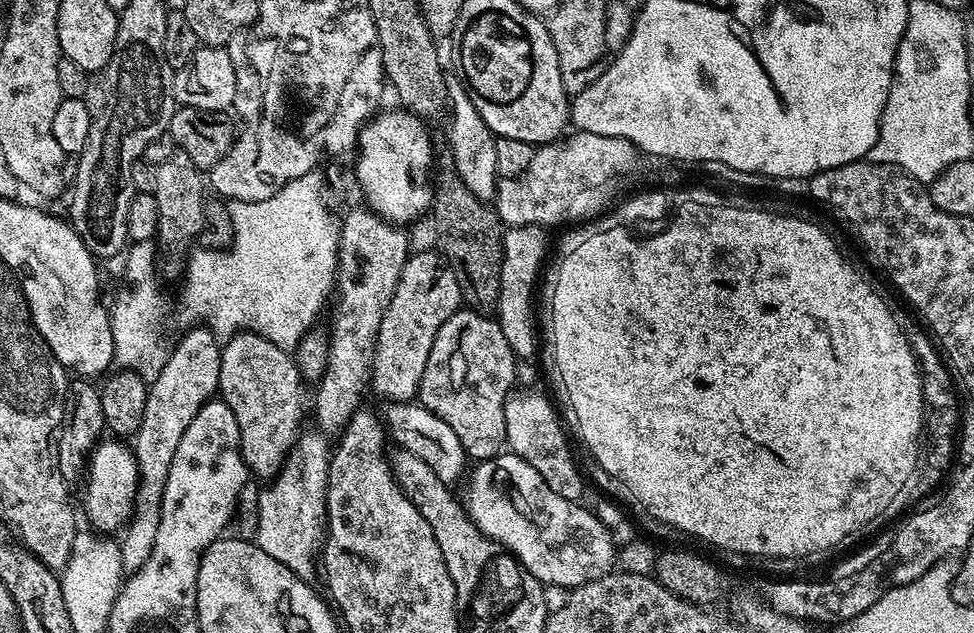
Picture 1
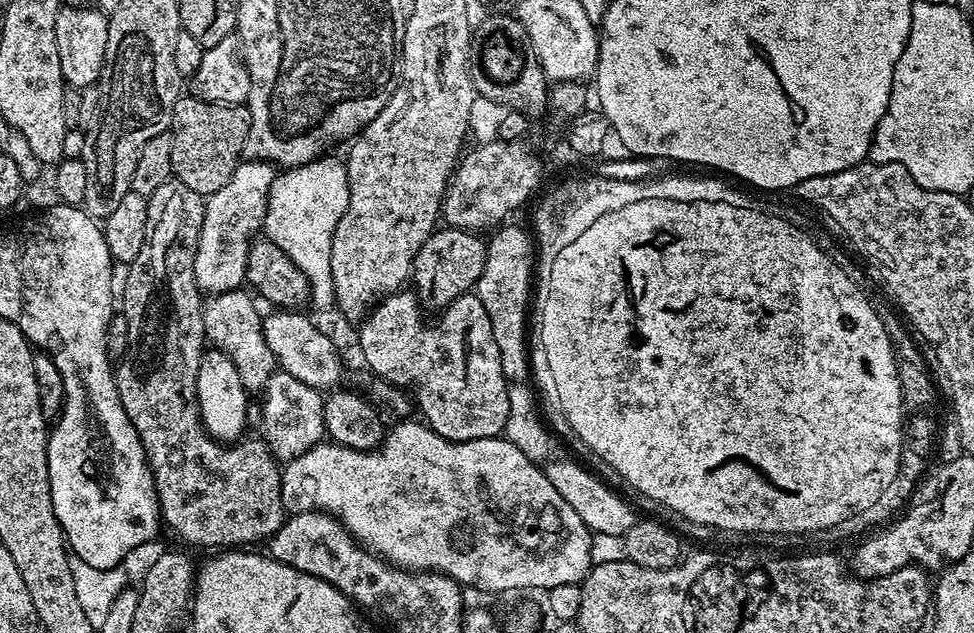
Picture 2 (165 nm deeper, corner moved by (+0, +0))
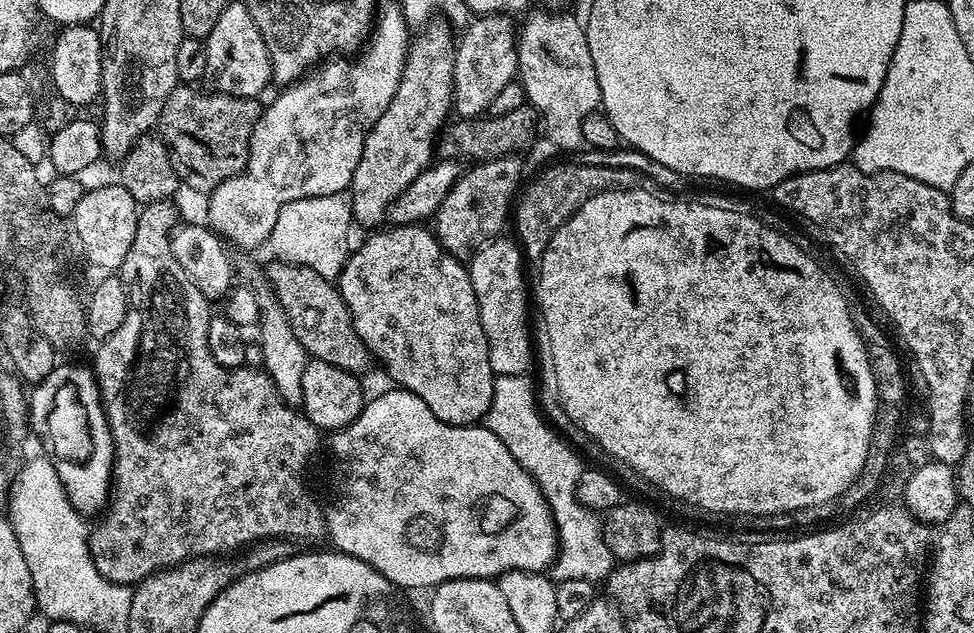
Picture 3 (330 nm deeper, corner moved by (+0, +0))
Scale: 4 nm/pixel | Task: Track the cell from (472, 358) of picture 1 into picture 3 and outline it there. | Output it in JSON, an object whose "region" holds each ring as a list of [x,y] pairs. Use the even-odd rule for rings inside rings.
{"region":[[[420,222],[411,224],[401,224],[399,226],[389,227],[389,232],[380,232],[384,230],[376,230],[371,233],[372,236],[360,249],[353,251],[348,257],[348,261],[344,263],[344,269],[340,271],[338,277],[338,287],[340,289],[340,297],[346,302],[346,306],[352,315],[352,325],[358,334],[358,338],[367,346],[369,353],[373,357],[376,356],[384,363],[384,368],[388,371],[388,376],[393,380],[397,389],[414,394],[418,398],[422,398],[422,402],[426,402],[426,406],[430,406],[430,410],[439,420],[447,424],[462,424],[465,426],[476,426],[487,417],[490,410],[490,402],[494,398],[494,382],[496,376],[490,366],[490,354],[488,353],[488,343],[486,342],[486,334],[482,330],[482,318],[478,310],[478,298],[474,294],[474,286],[470,282],[470,274],[467,267],[456,257],[450,255],[440,245],[436,238],[436,233],[431,227],[425,226]]]}

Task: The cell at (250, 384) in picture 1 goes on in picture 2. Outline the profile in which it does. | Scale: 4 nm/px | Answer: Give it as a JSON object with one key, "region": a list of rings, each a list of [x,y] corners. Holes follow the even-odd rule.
{"region":[[[244,290],[218,292],[203,301],[207,343],[228,355],[230,362],[234,362],[234,370],[238,370],[242,378],[242,386],[252,394],[263,390],[268,380],[278,371],[274,354],[270,354],[270,346],[266,346],[262,312],[256,309],[255,303],[257,301]]]}

